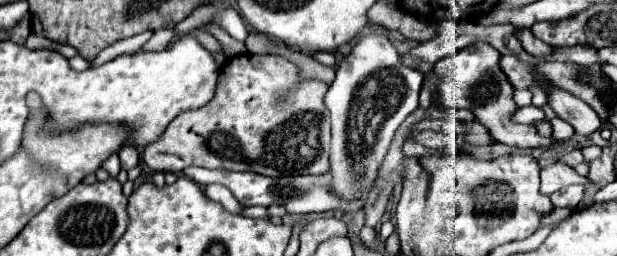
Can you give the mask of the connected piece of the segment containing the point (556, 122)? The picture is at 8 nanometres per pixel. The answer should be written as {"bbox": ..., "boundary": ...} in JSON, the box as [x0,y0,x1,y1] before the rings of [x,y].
{"bbox":[551,119,573,139],"boundary":[[[551,119],[551,127],[555,139],[569,139],[573,135],[573,127],[561,119]]]}

